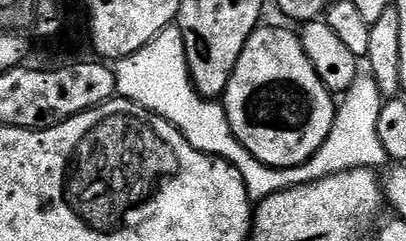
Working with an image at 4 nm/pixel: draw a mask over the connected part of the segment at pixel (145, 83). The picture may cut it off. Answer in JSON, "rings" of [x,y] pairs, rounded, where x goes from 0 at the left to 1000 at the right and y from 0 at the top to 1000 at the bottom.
{"rings":[[[426,100],[389,133],[389,149],[340,199],[340,216],[293,245],[281,286],[286,390],[293,402],[337,423],[369,469],[399,481],[399,498],[429,515],[429,531],[438,531],[438,548],[448,548],[456,581],[488,614],[488,631],[525,639],[530,656],[576,680],[576,697],[596,714],[606,797],[623,842],[635,846],[655,813],[675,813],[675,797],[781,755],[833,714],[872,697],[911,705],[958,685],[951,614],[941,614],[941,581],[931,581],[931,481],[951,415],[936,394],[931,349],[911,299],[879,303],[872,349],[862,349],[862,365],[847,378],[828,444],[828,494],[813,531],[813,564],[803,564],[793,614],[783,614],[783,631],[773,631],[773,647],[764,647],[764,664],[739,689],[685,697],[638,672],[576,564],[549,436],[520,407],[502,407],[478,365],[463,295],[458,183],[448,166],[441,104]]]}

